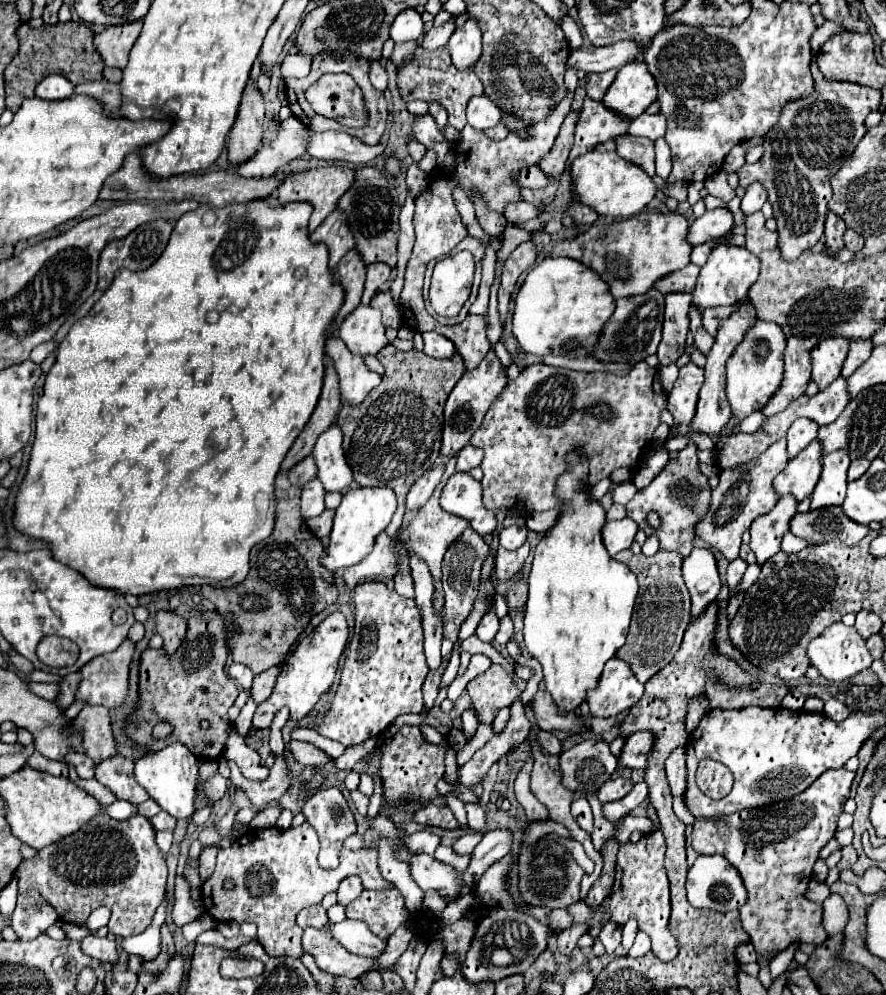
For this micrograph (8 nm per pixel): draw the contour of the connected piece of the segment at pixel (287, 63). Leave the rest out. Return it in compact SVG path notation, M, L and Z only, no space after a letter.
M288 54L280 65L281 77L303 78L307 76L311 70L312 58L300 54Z

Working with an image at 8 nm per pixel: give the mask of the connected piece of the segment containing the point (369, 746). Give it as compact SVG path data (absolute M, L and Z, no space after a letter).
M373 735L369 737L365 743L359 743L359 745L353 745L353 747L347 747L345 753L335 761L337 769L353 769L353 765L357 761L361 761L367 753L371 753L379 743L379 735Z

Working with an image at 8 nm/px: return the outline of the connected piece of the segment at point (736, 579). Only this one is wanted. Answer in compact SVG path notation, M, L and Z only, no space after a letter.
M737 557L735 561L729 563L729 567L727 567L727 585L729 585L729 589L735 589L741 583L741 577L743 577L745 569L747 569L747 561L741 559L741 557Z

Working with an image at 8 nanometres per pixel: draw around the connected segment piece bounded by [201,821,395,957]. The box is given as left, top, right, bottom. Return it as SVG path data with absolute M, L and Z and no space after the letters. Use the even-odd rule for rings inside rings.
M305 821L301 827L297 829L249 829L243 837L239 837L237 841L233 841L231 847L221 849L217 855L217 867L211 875L211 895L209 895L209 879L203 883L201 887L201 897L203 903L209 911L209 915L213 915L217 921L253 921L257 925L257 939L263 949L267 951L267 955L271 957L281 957L281 955L289 955L289 957L301 957L301 935L303 929L299 925L295 925L295 917L301 909L309 907L309 905L317 905L321 903L321 899L331 893L337 891L339 883L349 877L349 875L357 875L363 879L363 887L365 889L375 889L375 891L389 891L395 889L395 885L387 879L383 879L383 875L379 873L379 865L377 865L377 849L371 847L363 847L359 851L349 851L343 849L339 855L339 867L337 869L321 869L317 863L317 853L319 853L319 839L315 829ZM225 879L231 879L235 883L235 887L225 889L223 883Z

